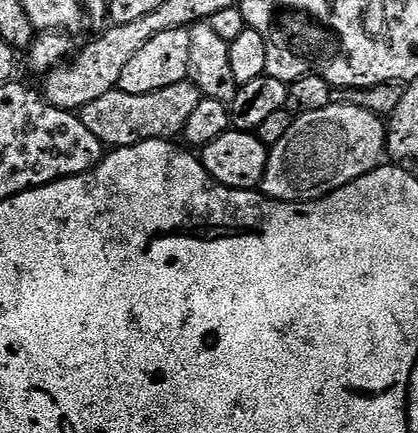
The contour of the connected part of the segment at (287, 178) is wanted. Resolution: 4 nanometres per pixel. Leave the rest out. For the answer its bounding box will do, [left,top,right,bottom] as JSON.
[261,102,387,204]

